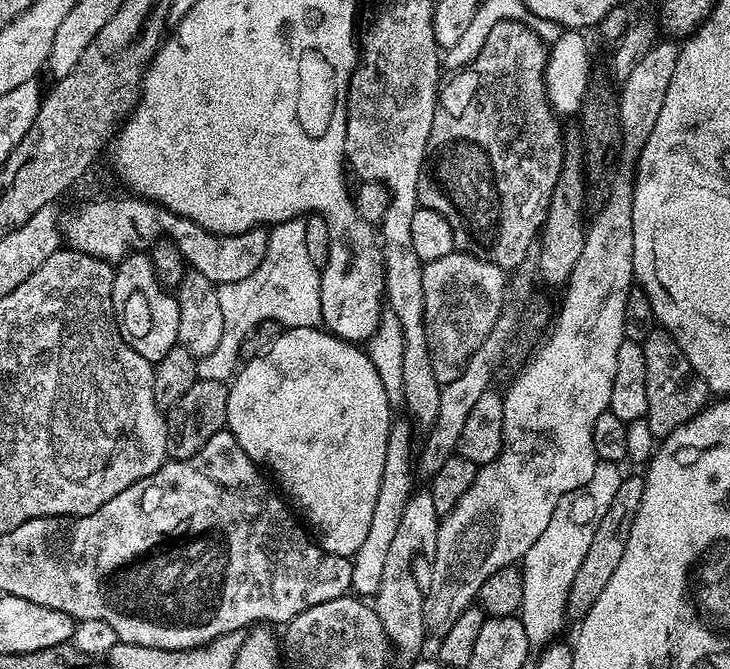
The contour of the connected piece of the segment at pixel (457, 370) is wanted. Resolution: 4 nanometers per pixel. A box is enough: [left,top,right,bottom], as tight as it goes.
[422,250,506,386]

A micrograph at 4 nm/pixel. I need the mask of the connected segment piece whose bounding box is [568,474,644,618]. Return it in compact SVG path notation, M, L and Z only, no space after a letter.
M625 475L621 479L618 494L614 494L614 502L610 502L606 514L602 514L602 522L598 522L598 530L594 530L594 539L590 541L590 550L586 550L586 558L582 558L574 586L570 586L569 617L583 618L590 606L594 606L598 594L606 590L606 582L614 578L614 570L618 570L618 562L622 562L622 554L626 554L626 538L630 538L630 526L634 526L634 514L638 514L643 489L643 475Z

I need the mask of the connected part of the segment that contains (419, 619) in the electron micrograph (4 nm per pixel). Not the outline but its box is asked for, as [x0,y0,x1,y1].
[374,491,442,652]

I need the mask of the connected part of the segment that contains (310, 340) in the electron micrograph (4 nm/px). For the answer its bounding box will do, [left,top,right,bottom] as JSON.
[228,326,394,558]

